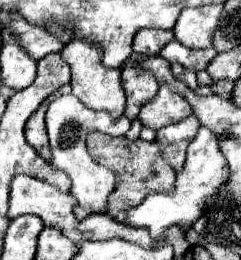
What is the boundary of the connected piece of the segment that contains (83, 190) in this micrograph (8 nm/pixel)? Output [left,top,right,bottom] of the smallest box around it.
[45,93,131,213]

